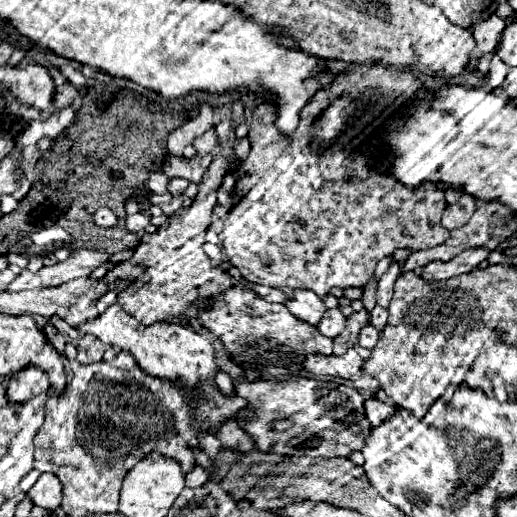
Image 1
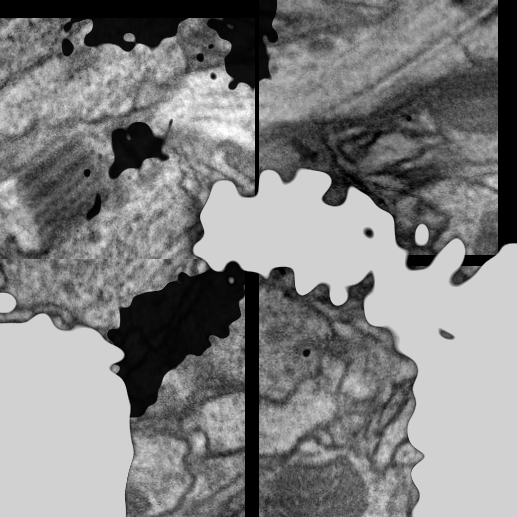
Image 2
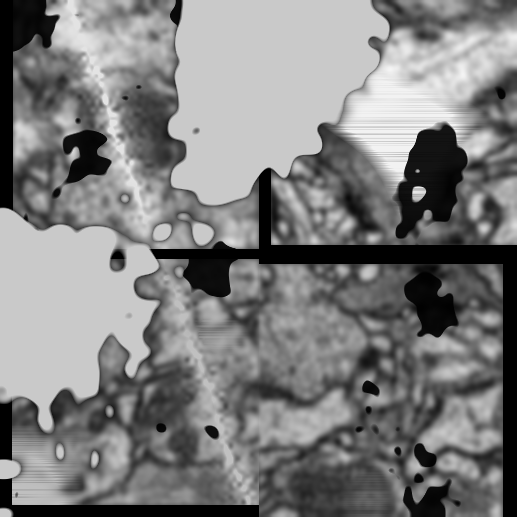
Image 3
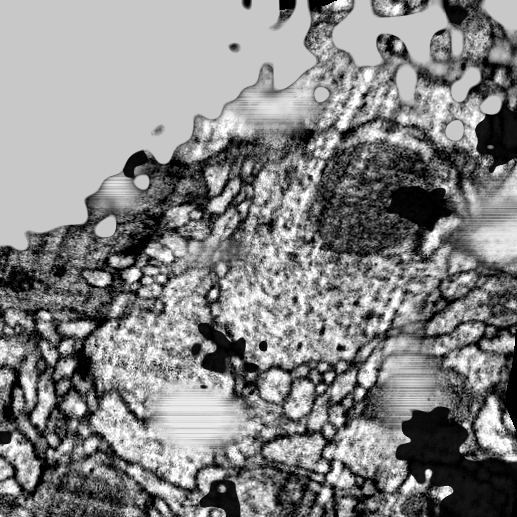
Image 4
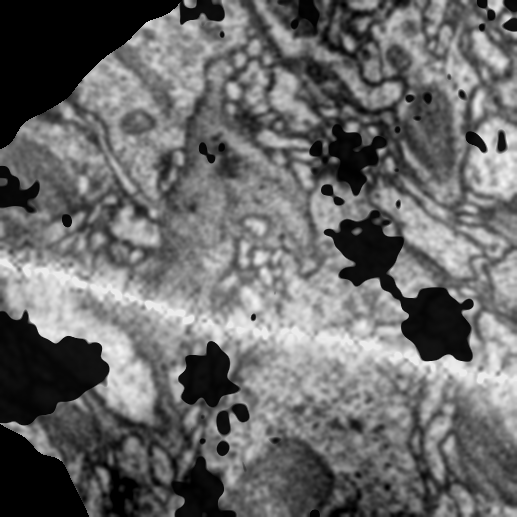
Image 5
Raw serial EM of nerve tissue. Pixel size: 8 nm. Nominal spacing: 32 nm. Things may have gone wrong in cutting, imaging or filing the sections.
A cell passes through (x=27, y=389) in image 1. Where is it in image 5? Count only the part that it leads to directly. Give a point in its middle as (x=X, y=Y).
(x=369, y=56)

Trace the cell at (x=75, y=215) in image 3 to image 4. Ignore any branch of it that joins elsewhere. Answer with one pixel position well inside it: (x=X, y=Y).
(x=317, y=269)

